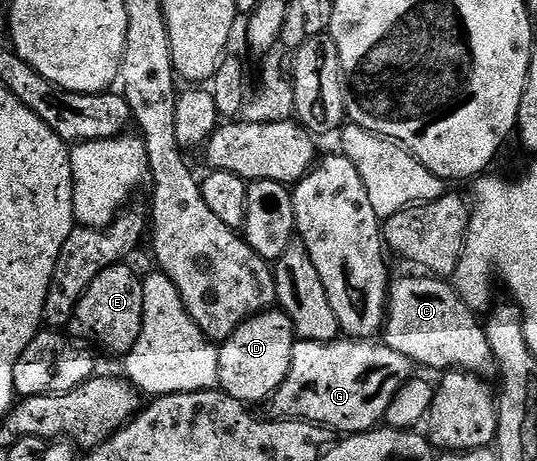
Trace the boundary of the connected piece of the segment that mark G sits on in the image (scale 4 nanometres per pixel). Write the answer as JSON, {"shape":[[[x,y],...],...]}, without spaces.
{"shape":[[[378,340],[295,341],[294,359],[285,389],[287,391],[298,390],[298,398],[284,399],[283,408],[291,410],[294,413],[291,415],[297,416],[299,419],[316,422],[331,431],[343,430],[341,433],[346,436],[365,434],[367,430],[375,429],[385,419],[389,405],[396,399],[402,386],[411,382],[411,379],[415,377],[416,366],[400,352],[388,348],[381,341],[374,341]]]}

